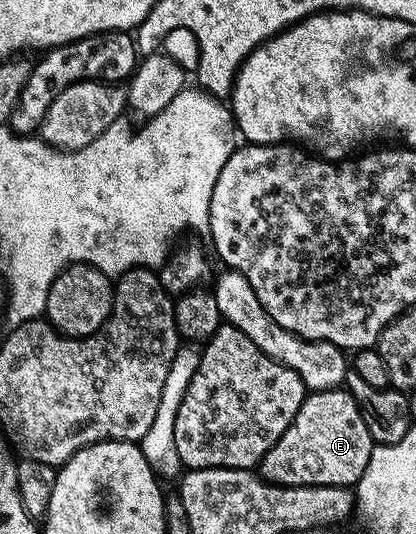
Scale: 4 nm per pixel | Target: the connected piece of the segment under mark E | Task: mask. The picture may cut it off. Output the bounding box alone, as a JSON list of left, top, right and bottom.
[257,389,373,487]

